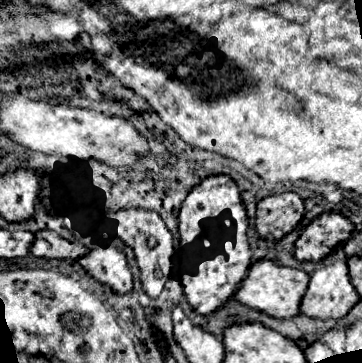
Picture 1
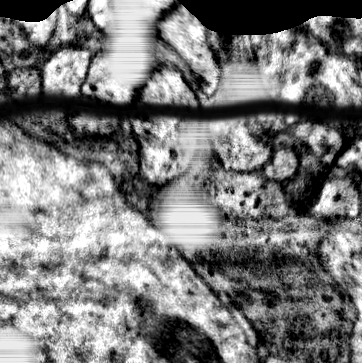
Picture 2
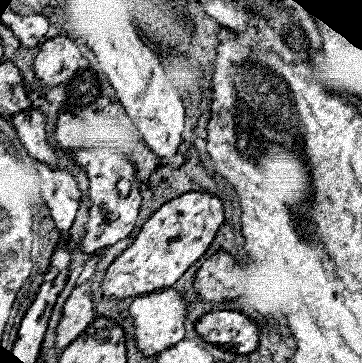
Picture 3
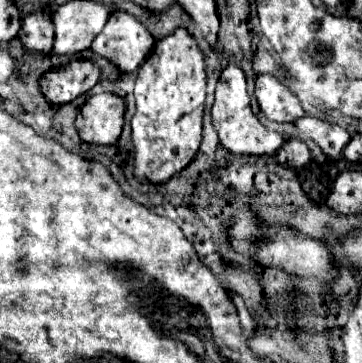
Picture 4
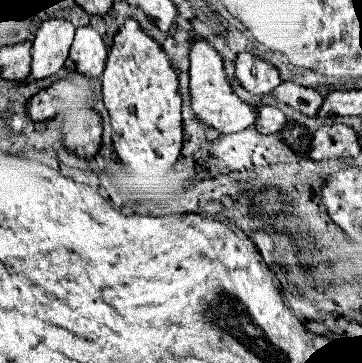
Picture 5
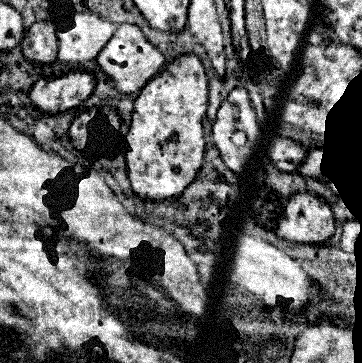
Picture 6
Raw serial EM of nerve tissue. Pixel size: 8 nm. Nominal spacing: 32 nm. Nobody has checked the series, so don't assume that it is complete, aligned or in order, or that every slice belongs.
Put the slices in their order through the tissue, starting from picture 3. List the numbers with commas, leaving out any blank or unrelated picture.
3, 6, 1, 4, 2, 5

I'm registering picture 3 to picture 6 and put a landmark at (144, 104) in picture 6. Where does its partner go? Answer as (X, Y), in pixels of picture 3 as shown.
(166, 278)

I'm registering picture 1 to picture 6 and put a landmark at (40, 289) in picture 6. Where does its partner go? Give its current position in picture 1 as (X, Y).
(285, 37)

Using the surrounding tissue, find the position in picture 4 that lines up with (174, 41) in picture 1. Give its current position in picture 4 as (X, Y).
(157, 312)

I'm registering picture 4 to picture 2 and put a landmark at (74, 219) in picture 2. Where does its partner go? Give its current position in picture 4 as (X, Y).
(74, 199)

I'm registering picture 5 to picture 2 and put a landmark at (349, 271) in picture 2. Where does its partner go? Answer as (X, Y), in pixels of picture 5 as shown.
(360, 216)

